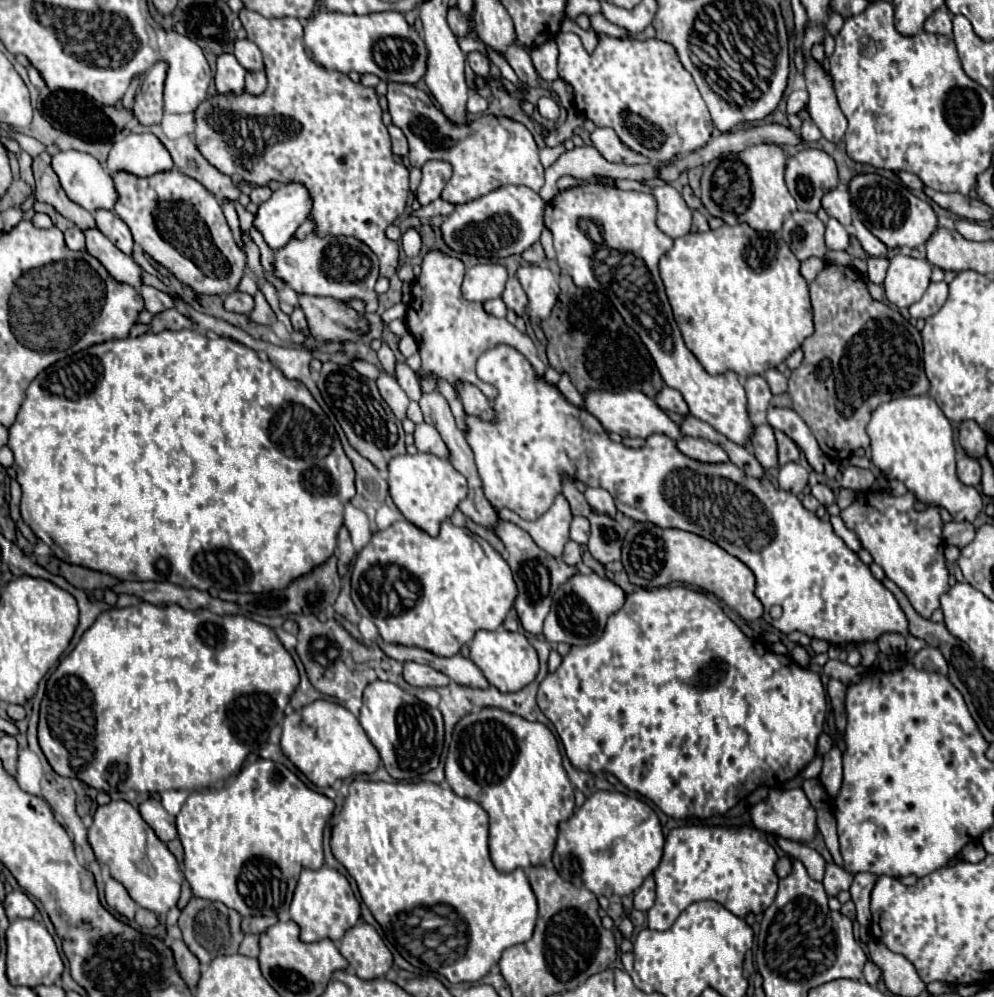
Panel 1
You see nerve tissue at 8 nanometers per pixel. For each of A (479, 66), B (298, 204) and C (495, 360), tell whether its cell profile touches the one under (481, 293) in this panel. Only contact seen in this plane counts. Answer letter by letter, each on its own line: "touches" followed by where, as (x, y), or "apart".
A: apart
B: apart
C: apart

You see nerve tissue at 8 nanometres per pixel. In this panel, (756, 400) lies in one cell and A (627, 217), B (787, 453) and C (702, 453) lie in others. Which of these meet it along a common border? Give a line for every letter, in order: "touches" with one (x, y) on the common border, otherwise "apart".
A: touches (746, 396)
B: apart
C: apart

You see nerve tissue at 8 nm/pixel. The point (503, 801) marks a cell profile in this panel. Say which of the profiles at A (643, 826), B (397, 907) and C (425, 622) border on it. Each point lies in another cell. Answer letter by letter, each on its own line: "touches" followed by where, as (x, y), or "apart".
A: touches (557, 833)
B: touches (489, 829)
C: apart

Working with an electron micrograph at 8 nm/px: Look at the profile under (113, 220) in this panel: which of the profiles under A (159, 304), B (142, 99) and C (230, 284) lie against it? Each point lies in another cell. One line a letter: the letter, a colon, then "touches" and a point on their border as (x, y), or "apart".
A: apart
B: apart
C: touches (125, 224)

